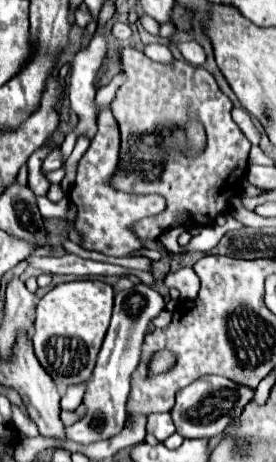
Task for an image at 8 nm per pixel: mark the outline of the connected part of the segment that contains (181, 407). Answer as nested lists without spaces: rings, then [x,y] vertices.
[[[202,376],[186,388],[176,392],[176,404],[170,410],[176,432],[184,438],[212,438],[220,434],[232,418],[238,418],[244,406],[252,400],[254,392],[246,386],[238,386],[222,376]]]

